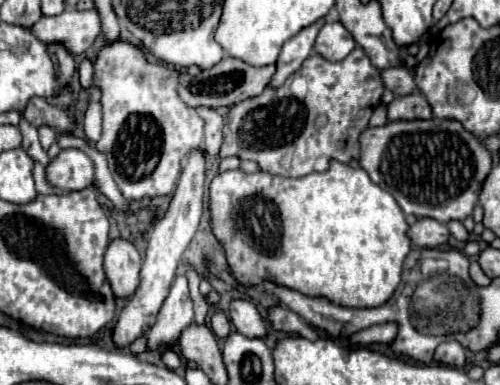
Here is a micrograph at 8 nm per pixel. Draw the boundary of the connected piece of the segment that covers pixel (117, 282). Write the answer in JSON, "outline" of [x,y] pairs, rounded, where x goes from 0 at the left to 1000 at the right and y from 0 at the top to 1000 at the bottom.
{"outline":[[[220,626],[208,673],[208,704],[232,771],[256,777],[264,761],[272,761],[272,740],[280,740],[280,688],[284,668],[260,626]]]}

